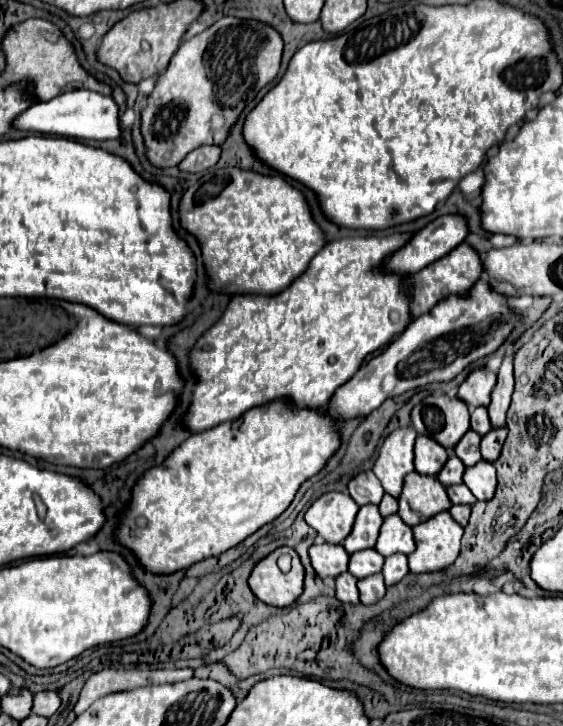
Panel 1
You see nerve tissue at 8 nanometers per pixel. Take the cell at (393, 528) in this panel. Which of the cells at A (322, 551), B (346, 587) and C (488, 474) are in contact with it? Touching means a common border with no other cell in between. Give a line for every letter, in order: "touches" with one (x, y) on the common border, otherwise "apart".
A: apart
B: apart
C: apart

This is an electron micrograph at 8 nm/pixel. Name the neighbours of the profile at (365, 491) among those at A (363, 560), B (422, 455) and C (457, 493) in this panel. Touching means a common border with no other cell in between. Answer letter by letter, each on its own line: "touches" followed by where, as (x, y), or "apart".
A: apart
B: apart
C: apart

